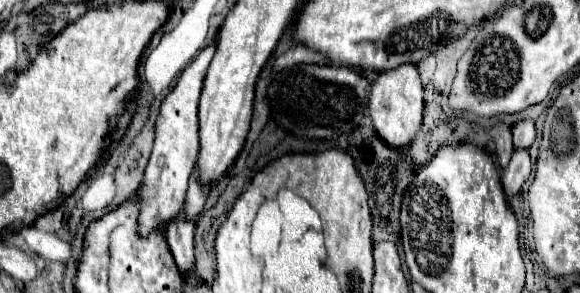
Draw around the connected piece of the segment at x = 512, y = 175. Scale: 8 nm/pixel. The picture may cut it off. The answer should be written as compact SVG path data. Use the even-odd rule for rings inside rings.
M517 148L513 152L513 158L509 162L509 166L503 170L501 182L505 188L505 194L517 194L521 192L527 176L531 174L531 158L529 158L529 150L527 148Z

